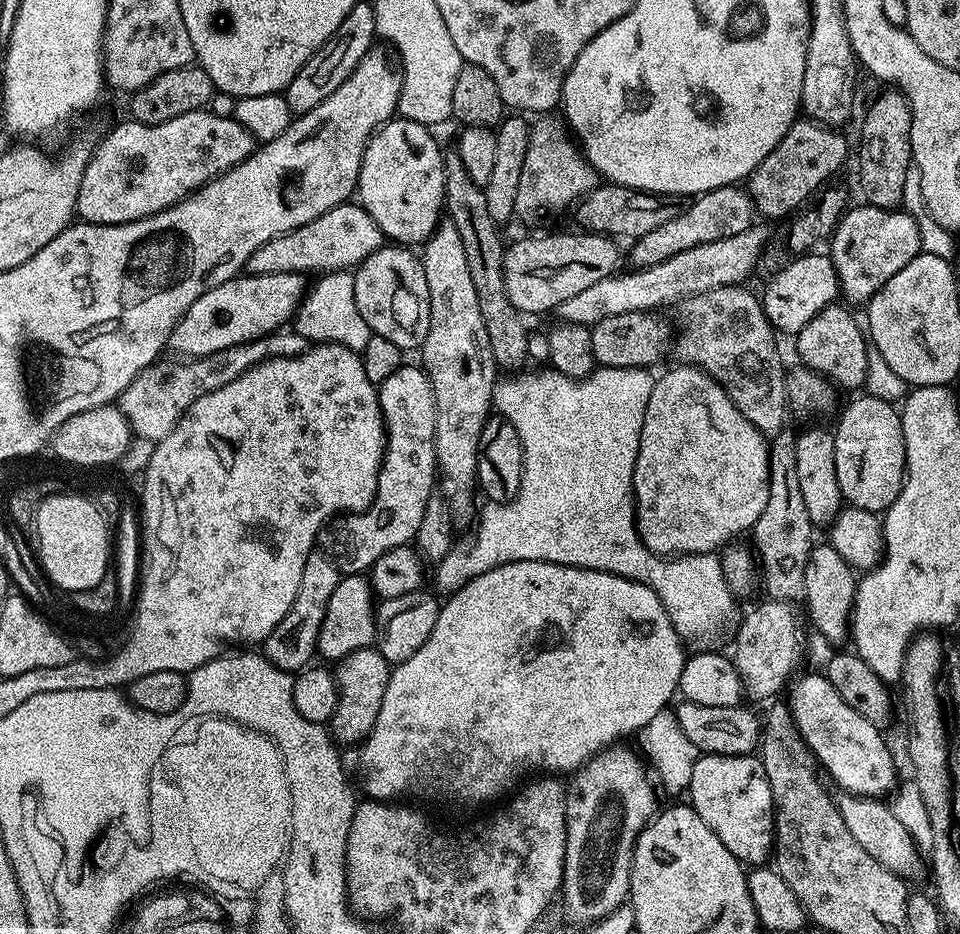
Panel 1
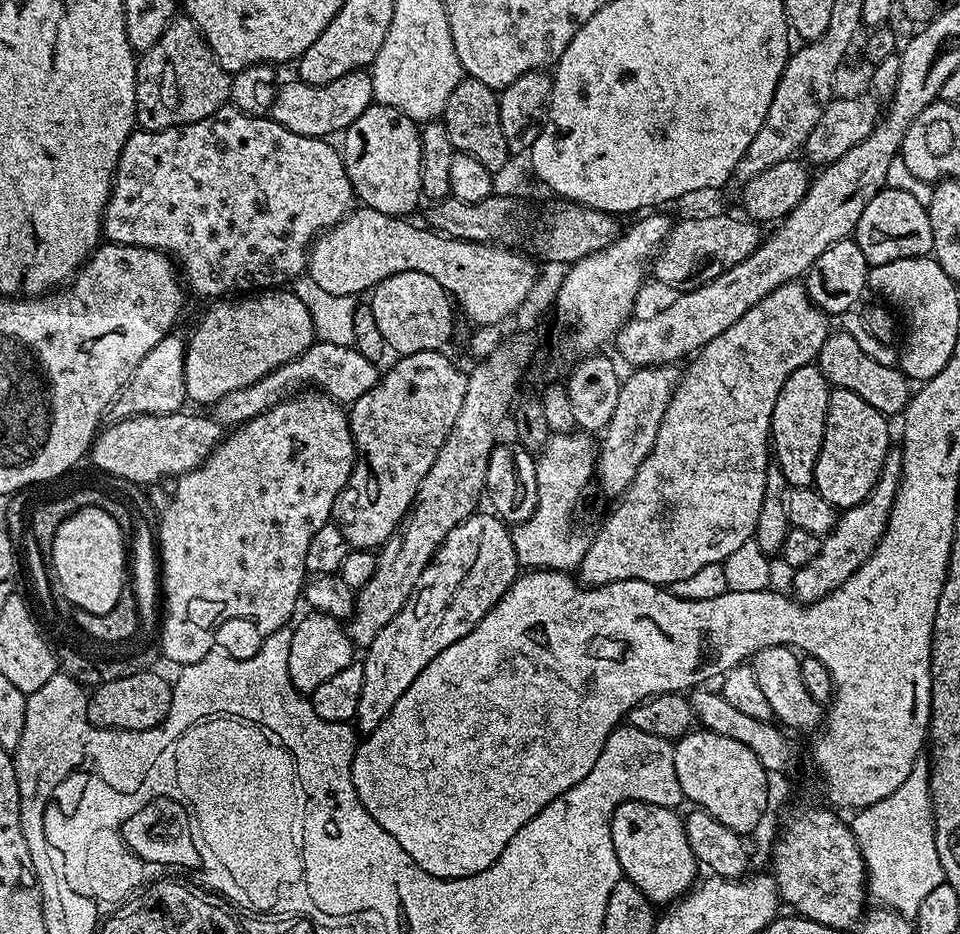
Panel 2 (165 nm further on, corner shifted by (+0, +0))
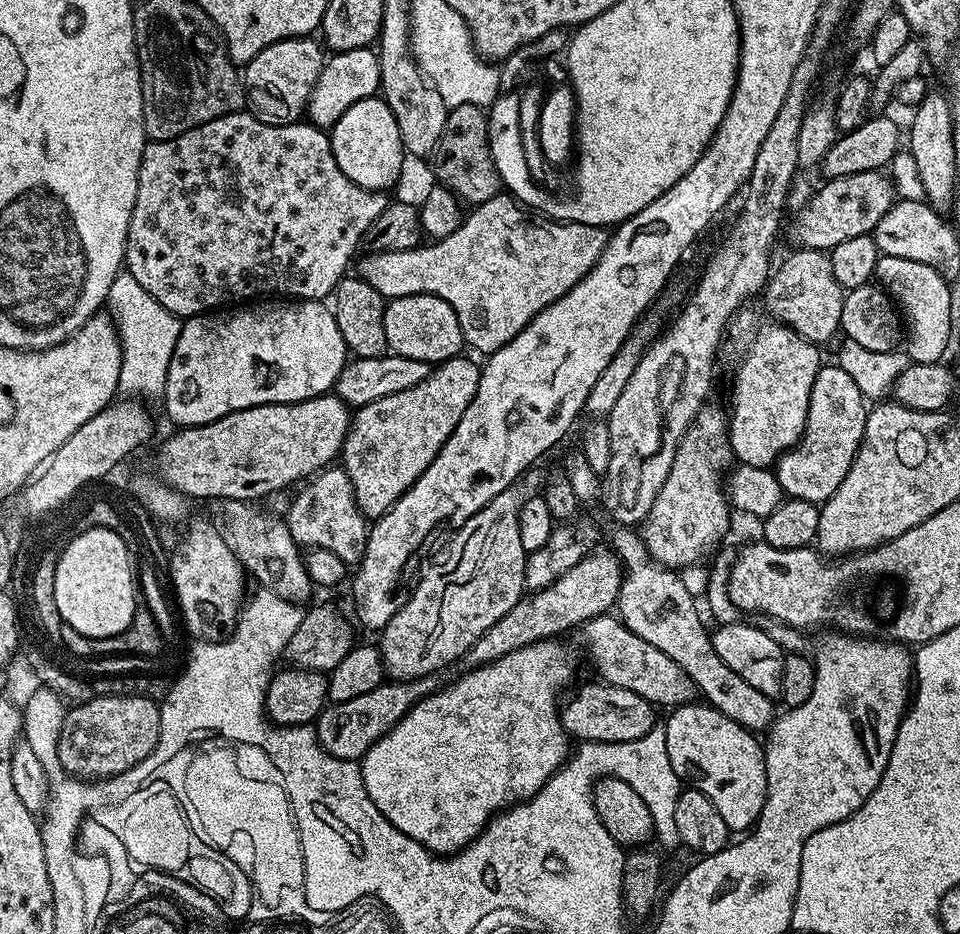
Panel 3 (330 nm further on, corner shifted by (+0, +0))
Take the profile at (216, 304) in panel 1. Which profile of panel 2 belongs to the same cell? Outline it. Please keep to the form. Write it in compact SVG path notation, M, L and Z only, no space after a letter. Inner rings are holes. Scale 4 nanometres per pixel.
M169 334L138 362L138 370L122 386L122 390L112 401L110 416L113 421L125 420L128 416L169 416L171 412L181 411L186 404L184 385L185 337Z

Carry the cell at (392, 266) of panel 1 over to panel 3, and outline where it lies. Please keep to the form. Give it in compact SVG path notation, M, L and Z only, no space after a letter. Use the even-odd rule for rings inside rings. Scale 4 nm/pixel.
M410 294L388 300L384 309L386 310L386 342L389 353L402 358L418 358L429 366L435 366L465 351L462 326L450 302L434 294Z

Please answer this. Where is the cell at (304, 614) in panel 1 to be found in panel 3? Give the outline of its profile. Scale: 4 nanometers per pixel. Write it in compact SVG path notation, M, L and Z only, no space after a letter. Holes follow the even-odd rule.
M327 467L317 472L301 488L304 489L293 498L286 517L292 540L301 549L330 550L330 554L338 554L344 564L359 565L360 559L366 554L370 524L354 498L354 486L343 467Z

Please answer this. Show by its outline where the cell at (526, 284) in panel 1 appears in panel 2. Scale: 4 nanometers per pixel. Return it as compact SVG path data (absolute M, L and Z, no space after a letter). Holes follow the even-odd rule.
M696 216L693 220L680 221L677 219L650 265L651 275L656 275L660 284L677 287L680 292L693 292L695 288L701 288L714 278L726 274L726 270L738 266L738 262L746 262L746 258L750 258L750 254L758 250L762 228L755 220L737 216Z

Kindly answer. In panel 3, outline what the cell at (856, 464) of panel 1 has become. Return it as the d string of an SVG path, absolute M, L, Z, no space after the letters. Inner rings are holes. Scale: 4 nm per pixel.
M825 363L821 367L810 390L810 406L802 438L774 465L776 481L785 497L819 506L838 490L838 486L842 486L842 478L846 478L860 449L868 409L866 398L858 390L854 378L850 378L839 363Z

